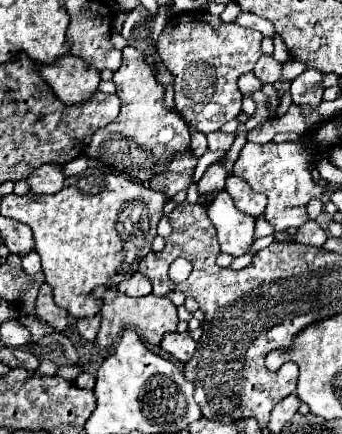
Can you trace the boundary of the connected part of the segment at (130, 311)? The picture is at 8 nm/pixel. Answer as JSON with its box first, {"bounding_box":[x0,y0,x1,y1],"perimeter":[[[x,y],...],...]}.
{"bounding_box":[97,288,177,348],"perimeter":[[[109,288],[101,308],[101,330],[97,334],[97,344],[109,348],[115,342],[115,334],[121,334],[125,328],[139,328],[145,342],[159,344],[167,332],[175,332],[177,322],[177,308],[169,298],[159,298],[153,294],[143,298],[131,298],[125,294],[115,294],[115,288]]]}

